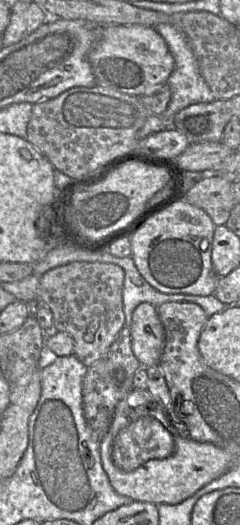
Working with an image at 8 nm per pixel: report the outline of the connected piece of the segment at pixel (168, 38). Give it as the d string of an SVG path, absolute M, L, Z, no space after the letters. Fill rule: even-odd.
M160 23L154 28L165 40L175 61L174 70L167 81L167 85L171 90L171 100L162 116L150 115L147 118L144 126L139 131L139 140L153 133L163 131L168 127L172 127L174 116L189 105L203 102L209 103L215 100L211 89L200 73L198 62L184 34L173 25L167 23Z

